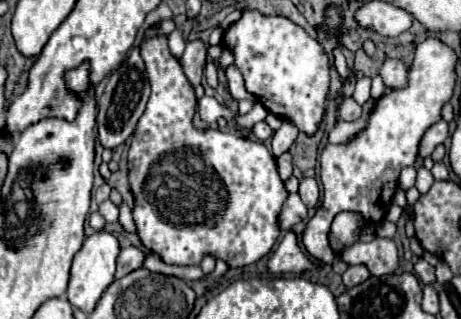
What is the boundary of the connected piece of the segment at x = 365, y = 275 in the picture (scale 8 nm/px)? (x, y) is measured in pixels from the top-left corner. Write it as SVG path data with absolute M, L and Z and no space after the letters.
M348 266L348 270L342 274L342 280L346 284L346 288L354 288L356 284L362 284L364 280L368 280L372 274L366 266Z

